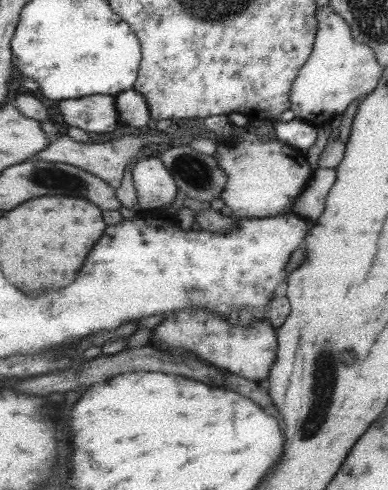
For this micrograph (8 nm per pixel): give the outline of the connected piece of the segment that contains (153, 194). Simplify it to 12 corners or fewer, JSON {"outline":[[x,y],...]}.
{"outline":[[138,157],[132,182],[141,212],[165,208],[177,186],[160,158]]}

